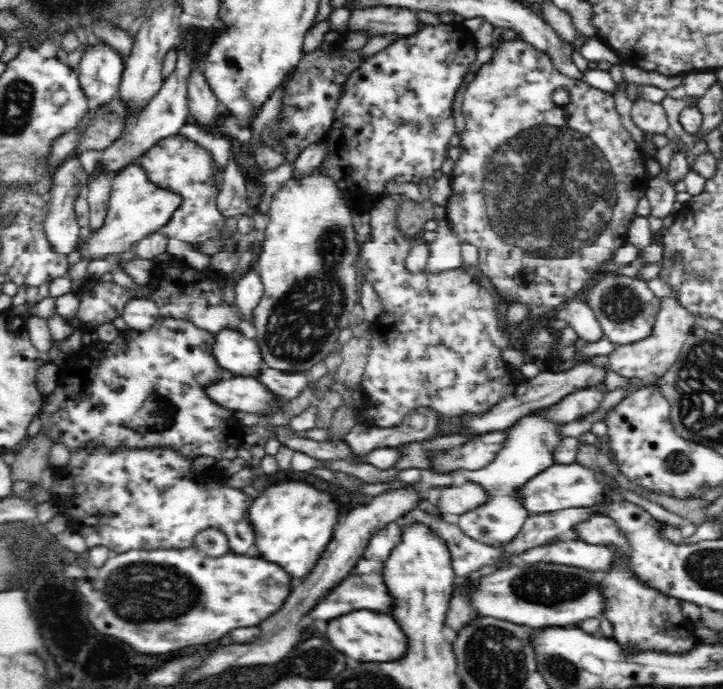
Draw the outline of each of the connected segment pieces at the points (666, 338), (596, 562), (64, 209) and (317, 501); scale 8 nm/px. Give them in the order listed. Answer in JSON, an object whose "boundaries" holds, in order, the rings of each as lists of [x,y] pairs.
{"boundaries":[[[[660,298],[662,310],[656,318],[656,326],[650,338],[640,340],[636,344],[617,345],[610,359],[611,370],[626,378],[638,378],[644,386],[657,386],[657,382],[668,372],[671,364],[674,364],[680,356],[683,344],[686,342],[688,333],[694,329],[696,316],[678,304],[676,299]]],[[[558,539],[526,552],[516,554],[519,564],[556,564],[560,566],[587,566],[588,570],[601,572],[614,564],[614,553],[604,545],[588,544],[580,539]]],[[[76,157],[66,158],[54,172],[54,184],[51,185],[50,192],[47,193],[47,214],[43,222],[43,229],[46,240],[52,245],[53,251],[68,256],[78,250],[80,244],[81,228],[76,221],[74,213],[75,200],[82,191],[81,184],[85,181],[85,172],[83,166]]],[[[286,482],[270,486],[250,508],[250,520],[256,528],[256,546],[266,560],[280,564],[294,578],[310,574],[334,536],[340,518],[340,498],[322,492],[306,482]]]]}

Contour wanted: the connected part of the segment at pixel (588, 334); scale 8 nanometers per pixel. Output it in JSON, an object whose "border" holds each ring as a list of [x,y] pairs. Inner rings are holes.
{"border":[[[577,297],[573,300],[568,300],[557,312],[557,317],[568,321],[578,334],[577,338],[587,344],[592,342],[600,342],[605,337],[602,325],[596,319],[594,311],[583,303],[582,297]]]}

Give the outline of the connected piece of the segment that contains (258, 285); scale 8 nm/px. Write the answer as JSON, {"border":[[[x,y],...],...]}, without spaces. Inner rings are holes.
{"border":[[[256,259],[245,277],[235,284],[235,304],[241,313],[241,320],[251,323],[254,320],[254,308],[258,306],[263,296],[263,284],[255,266]]]}

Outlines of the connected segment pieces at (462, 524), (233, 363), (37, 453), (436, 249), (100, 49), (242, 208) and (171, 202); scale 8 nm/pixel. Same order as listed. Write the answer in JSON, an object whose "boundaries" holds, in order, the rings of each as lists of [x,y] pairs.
{"boundaries":[[[[550,406],[533,410],[515,420],[515,423],[507,429],[506,442],[502,450],[497,452],[496,458],[488,466],[459,473],[460,477],[474,480],[485,489],[486,493],[489,493],[489,498],[480,507],[459,516],[458,525],[466,536],[482,544],[502,549],[508,546],[524,528],[524,522],[530,518],[532,512],[522,506],[518,492],[528,480],[532,480],[538,473],[556,464],[554,452],[566,437],[560,433],[560,428],[565,424],[548,419],[546,415],[548,408]]],[[[222,329],[215,334],[214,357],[229,375],[258,379],[264,368],[256,339],[248,339],[237,329]]],[[[39,431],[27,446],[9,461],[13,480],[38,482],[42,478],[42,472],[48,467],[48,454],[50,436],[42,435],[42,431]]],[[[445,219],[438,221],[435,230],[436,239],[428,244],[428,259],[426,272],[445,272],[450,268],[464,266],[460,257],[462,242],[451,228],[451,223]]],[[[104,41],[87,45],[76,71],[79,74],[83,92],[91,102],[92,110],[96,110],[96,107],[104,107],[111,100],[114,100],[116,94],[120,93],[120,86],[124,75],[124,62],[125,57]]],[[[233,156],[230,157],[225,169],[221,172],[221,178],[222,185],[215,200],[220,215],[227,221],[251,213],[246,203],[246,194],[248,194],[246,176]]],[[[132,164],[113,176],[112,196],[109,200],[107,218],[94,238],[90,238],[82,248],[88,258],[98,258],[104,254],[114,254],[130,250],[131,244],[148,238],[154,232],[164,231],[182,204],[182,198],[172,190],[166,190],[150,182],[146,169],[140,164]]]]}

